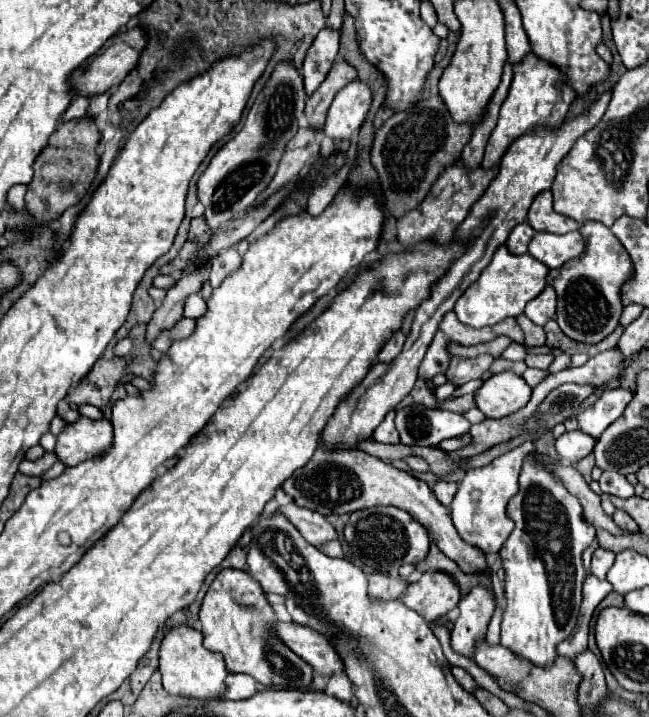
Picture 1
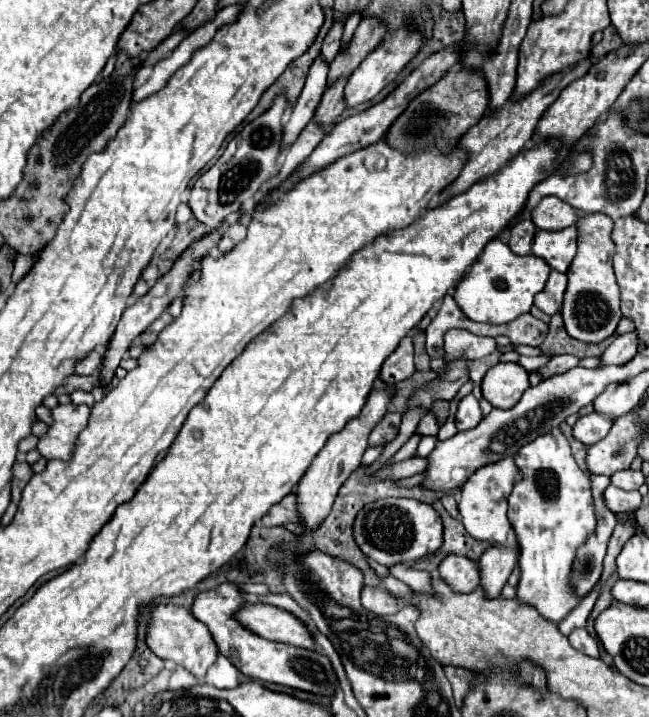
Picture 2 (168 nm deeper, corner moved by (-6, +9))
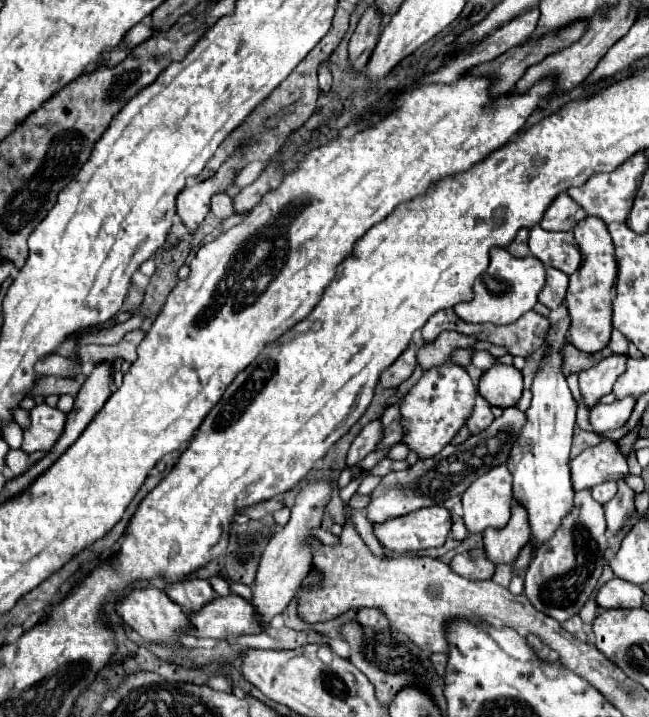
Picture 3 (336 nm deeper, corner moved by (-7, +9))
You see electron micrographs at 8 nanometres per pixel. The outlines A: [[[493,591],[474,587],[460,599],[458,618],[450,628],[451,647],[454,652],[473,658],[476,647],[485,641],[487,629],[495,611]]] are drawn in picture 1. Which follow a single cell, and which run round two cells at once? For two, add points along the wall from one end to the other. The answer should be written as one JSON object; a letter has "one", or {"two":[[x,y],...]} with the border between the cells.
{"A":"one"}

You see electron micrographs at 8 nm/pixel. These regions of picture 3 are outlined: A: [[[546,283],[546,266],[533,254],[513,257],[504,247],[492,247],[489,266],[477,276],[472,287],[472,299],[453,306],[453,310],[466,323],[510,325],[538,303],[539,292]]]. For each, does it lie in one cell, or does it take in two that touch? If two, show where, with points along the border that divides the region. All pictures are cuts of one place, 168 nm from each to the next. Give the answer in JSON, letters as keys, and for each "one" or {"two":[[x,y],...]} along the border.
{"A":"one"}

